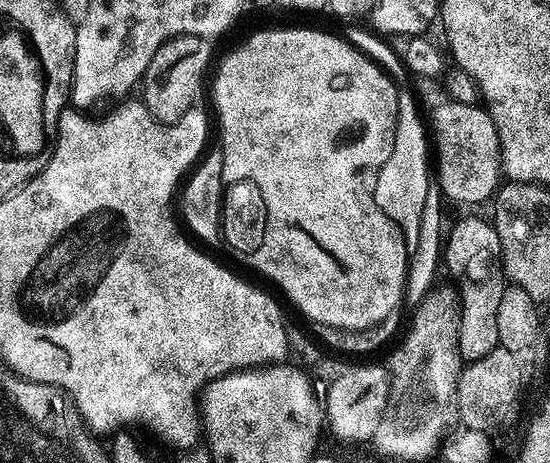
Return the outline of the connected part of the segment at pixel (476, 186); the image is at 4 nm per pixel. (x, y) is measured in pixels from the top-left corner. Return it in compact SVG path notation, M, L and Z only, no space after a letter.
M449 100L441 108L430 111L429 134L433 139L433 166L436 171L439 169L439 186L444 196L463 206L490 203L504 173L497 128L486 109L479 104Z

